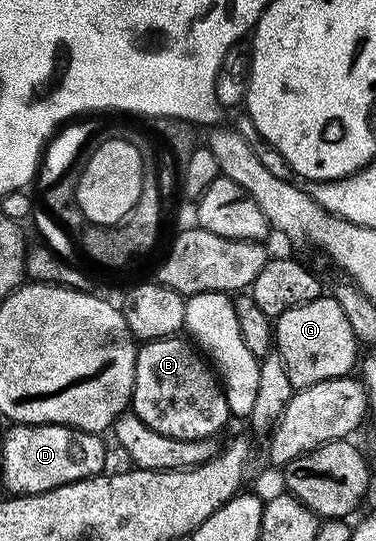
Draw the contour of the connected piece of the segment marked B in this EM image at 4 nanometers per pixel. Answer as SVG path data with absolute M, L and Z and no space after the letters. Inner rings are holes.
M182 336L141 343L137 352L133 413L138 414L144 424L169 438L200 440L218 436L232 415L211 363Z

